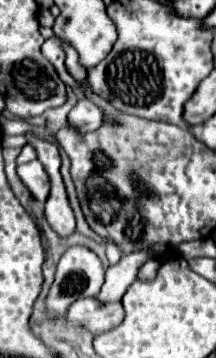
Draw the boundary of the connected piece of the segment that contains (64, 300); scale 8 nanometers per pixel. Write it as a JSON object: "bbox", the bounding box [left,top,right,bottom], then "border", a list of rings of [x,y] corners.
{"bbox":[46,246,104,316],"border":[[[72,246],[60,258],[56,280],[46,298],[52,314],[64,316],[68,306],[86,296],[96,296],[104,284],[104,268],[100,258],[86,246]]]}

